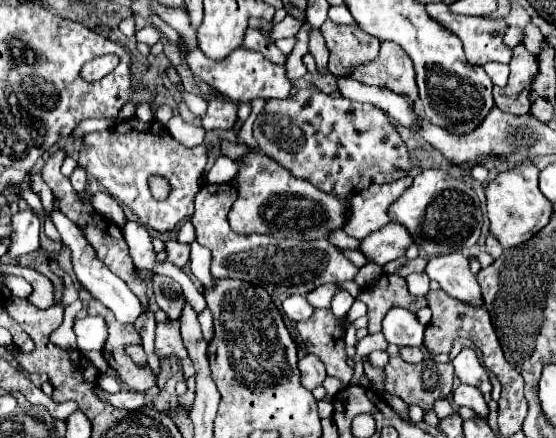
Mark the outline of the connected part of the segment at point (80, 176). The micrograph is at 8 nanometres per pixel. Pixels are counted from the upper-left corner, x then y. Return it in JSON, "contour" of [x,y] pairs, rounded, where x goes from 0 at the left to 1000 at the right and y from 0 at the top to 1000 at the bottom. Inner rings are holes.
{"contour":[[[137,379],[126,402],[126,416],[137,429],[137,438],[151,438],[155,434],[155,393],[144,379]]]}

